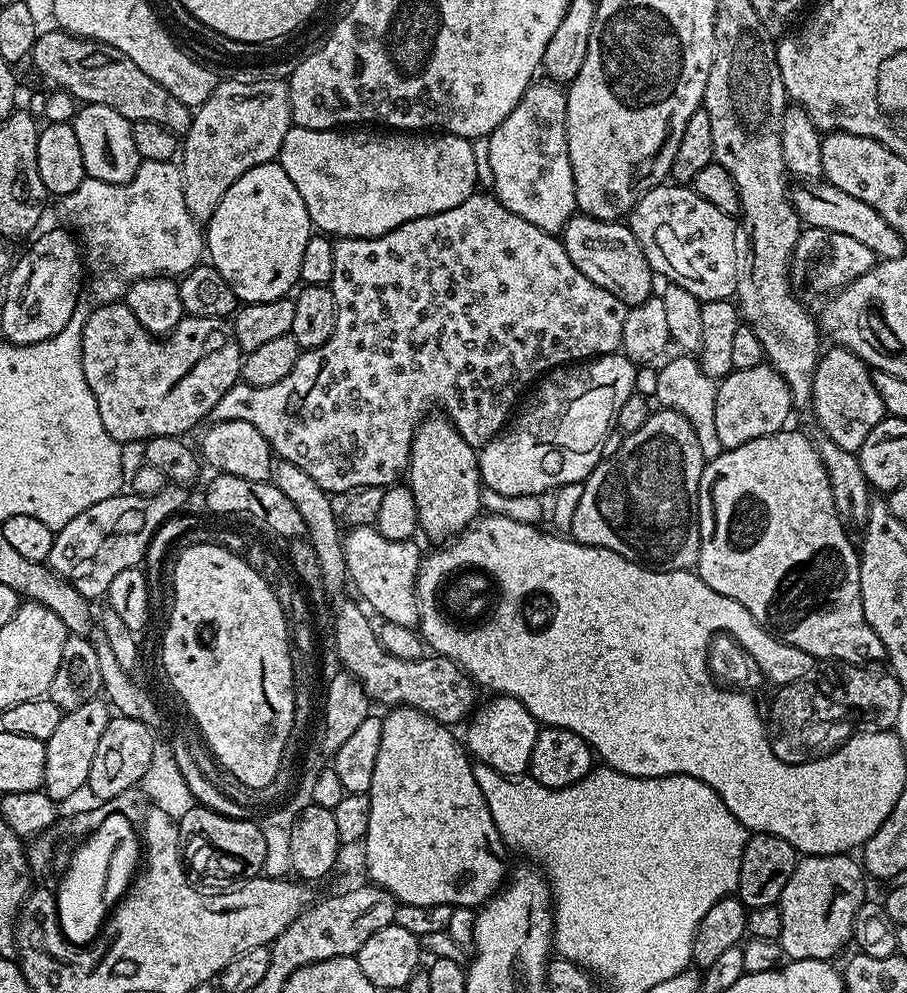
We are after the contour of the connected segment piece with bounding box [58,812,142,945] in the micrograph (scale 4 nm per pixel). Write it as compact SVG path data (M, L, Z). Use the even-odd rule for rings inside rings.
M112 812L69 860L58 882L62 887L60 912L68 941L75 941L78 945L94 941L104 900L110 898L111 893L116 894L129 887L130 879L136 874L142 860L142 840L132 823L131 817ZM108 885L111 890L108 890Z

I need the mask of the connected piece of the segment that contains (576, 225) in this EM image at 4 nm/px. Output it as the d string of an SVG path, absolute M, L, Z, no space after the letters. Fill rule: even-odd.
M573 214L566 222L562 243L570 262L602 290L610 290L626 306L641 304L654 294L654 273L646 254L638 246L638 238L629 230L627 223L614 220L595 220L583 214Z

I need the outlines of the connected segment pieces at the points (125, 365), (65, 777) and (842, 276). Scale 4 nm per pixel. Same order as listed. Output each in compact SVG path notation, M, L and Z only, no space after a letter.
M113 302L93 307L89 311L86 326L82 330L82 370L86 374L86 382L94 394L94 402L98 402L98 415L102 417L102 426L106 426L106 434L110 434L110 438L114 438L122 446L128 446L131 440L145 442L153 436L183 437L184 432L190 431L199 420L207 421L211 417L214 406L218 406L218 398L222 398L222 394L226 394L226 390L233 388L240 380L241 359L242 353L231 323L222 316L206 318L205 316L185 315L173 332L169 332L163 338L157 338L140 325L138 318L134 318L134 314L123 302Z
M97 698L86 702L86 706L78 706L78 710L70 710L64 713L62 722L58 722L54 734L44 741L46 746L46 774L44 775L43 791L51 800L63 802L75 794L79 788L83 789L90 778L90 762L94 762L94 750L98 750L98 742L102 739L102 734L106 731L106 726L110 719L110 708L103 699Z
M805 227L794 246L790 275L793 285L800 287L801 284L806 291L827 297L839 292L850 282L862 278L862 274L869 272L876 263L878 257L870 250L870 246L862 246L862 242L857 242L847 234Z

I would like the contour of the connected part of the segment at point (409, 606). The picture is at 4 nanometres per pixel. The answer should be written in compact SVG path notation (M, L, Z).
M357 524L349 527L343 533L342 539L348 574L351 583L353 585L356 583L356 588L360 591L359 599L373 613L376 611L381 616L379 618L381 621L416 628L420 623L420 599L416 596L416 575L420 572L422 563L422 551L420 552L419 546L416 545L417 541L415 539L391 540L382 535L372 524Z

